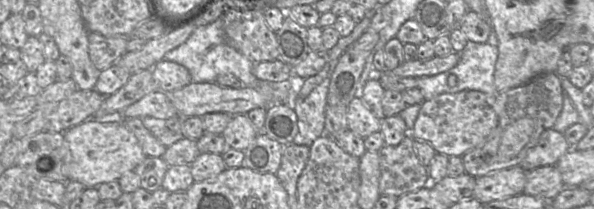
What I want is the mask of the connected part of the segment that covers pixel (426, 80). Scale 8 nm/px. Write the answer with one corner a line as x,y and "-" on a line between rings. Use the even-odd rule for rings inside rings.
468,40
466,46
460,52
458,63
452,69
436,75
421,77
417,88
422,91
425,100
432,99
440,94
457,93
464,90
496,94
494,72
497,57
498,48
496,45
488,42
476,43

